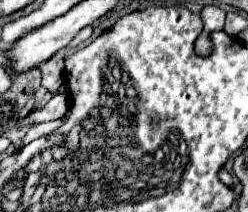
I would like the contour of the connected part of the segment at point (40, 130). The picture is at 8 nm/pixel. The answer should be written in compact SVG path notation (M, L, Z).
M65 117L55 119L55 121L47 121L47 123L37 123L37 125L33 125L33 127L27 131L27 135L25 135L25 139L23 139L23 145L31 143L33 139L39 139L39 137L43 137L43 135L49 135L49 133L55 131L57 125L61 125L63 121L65 121Z

